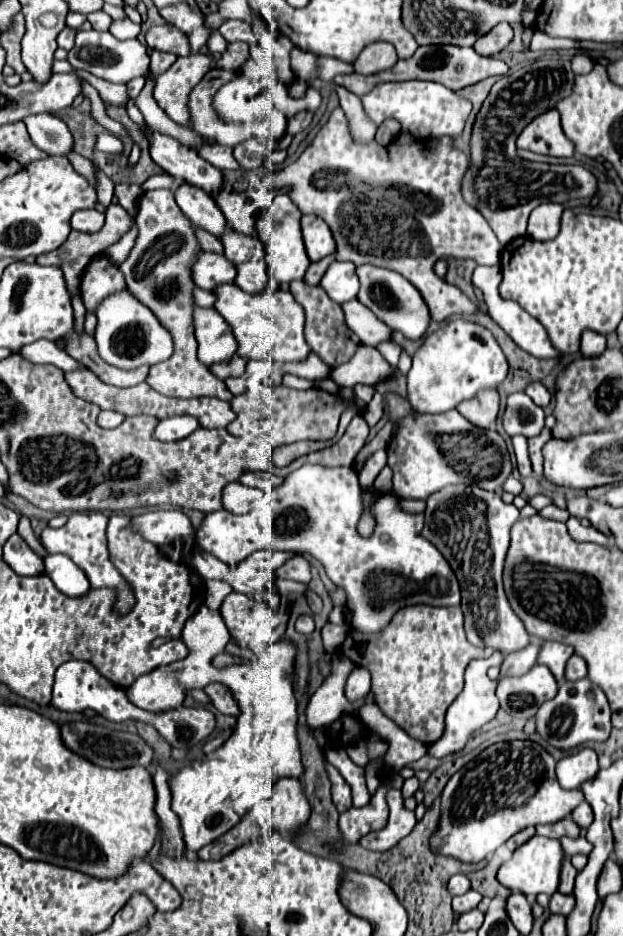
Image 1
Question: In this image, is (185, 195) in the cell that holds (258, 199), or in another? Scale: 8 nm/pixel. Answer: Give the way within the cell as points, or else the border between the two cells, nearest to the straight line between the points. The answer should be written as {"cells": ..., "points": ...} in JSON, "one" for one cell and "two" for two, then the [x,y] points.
{"cells":"two","points":[[213,196],[215,203],[220,207],[231,229]]}

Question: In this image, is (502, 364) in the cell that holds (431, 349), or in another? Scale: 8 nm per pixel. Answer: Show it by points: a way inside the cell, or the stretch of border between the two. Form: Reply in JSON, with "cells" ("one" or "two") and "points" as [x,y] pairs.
{"cells":"one","points":[[489,377]]}

